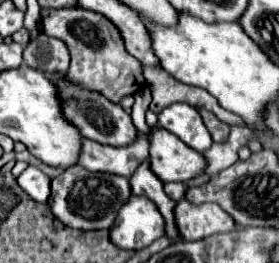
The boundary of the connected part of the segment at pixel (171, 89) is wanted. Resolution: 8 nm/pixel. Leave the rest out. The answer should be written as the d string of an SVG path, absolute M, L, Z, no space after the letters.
M146 66L144 76L146 80L150 80L148 84L152 90L152 104L148 106L148 110L152 110L154 114L160 114L166 106L174 102L186 102L194 108L210 110L212 114L216 114L216 118L220 118L226 124L244 124L242 118L218 106L218 100L212 94L206 94L206 90L198 90L196 86L182 86L182 82L178 82L176 78L170 78L170 74L166 74L160 68Z

